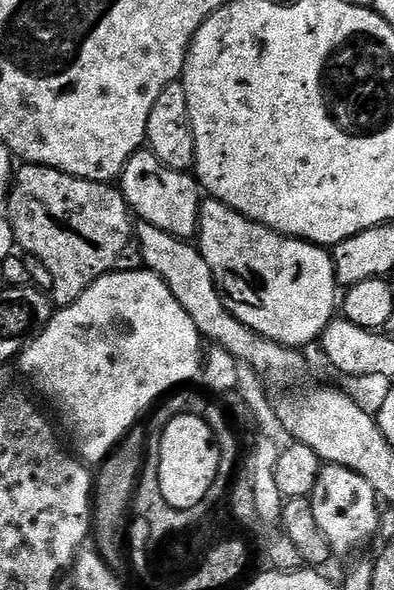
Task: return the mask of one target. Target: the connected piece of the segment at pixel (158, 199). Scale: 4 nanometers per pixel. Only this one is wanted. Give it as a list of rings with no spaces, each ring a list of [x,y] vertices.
[[[149,148],[139,149],[128,159],[122,169],[120,192],[131,214],[139,222],[160,227],[160,231],[173,237],[190,239],[197,234],[198,218],[202,215],[203,190],[190,173],[172,171],[172,167],[160,163]]]

